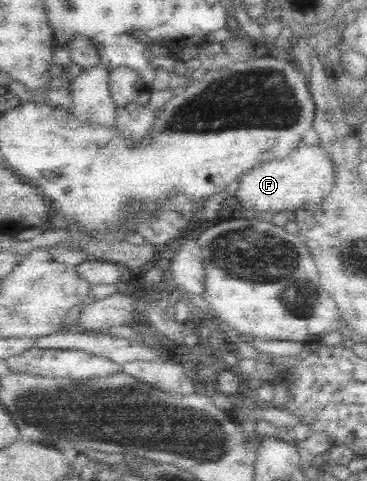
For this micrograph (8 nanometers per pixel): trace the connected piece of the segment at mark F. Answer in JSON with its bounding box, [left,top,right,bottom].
[230,146,334,213]

